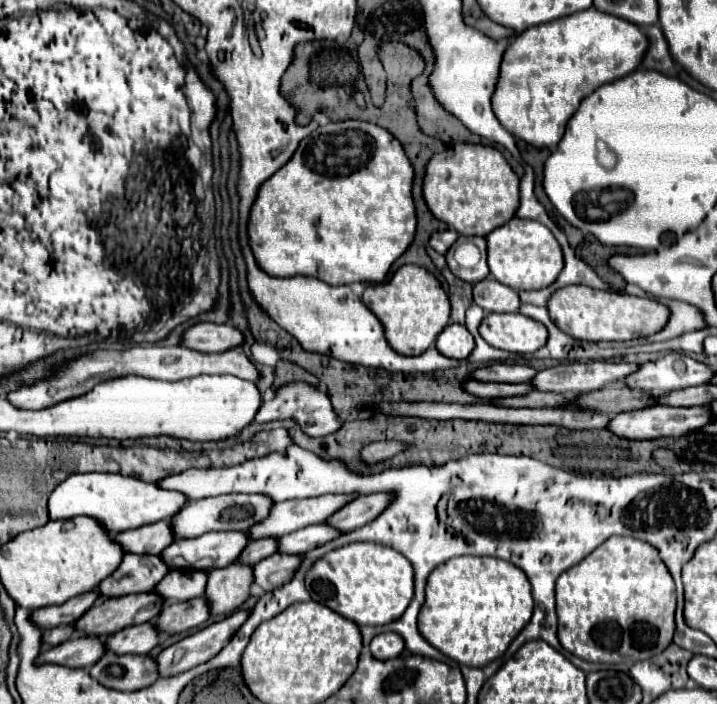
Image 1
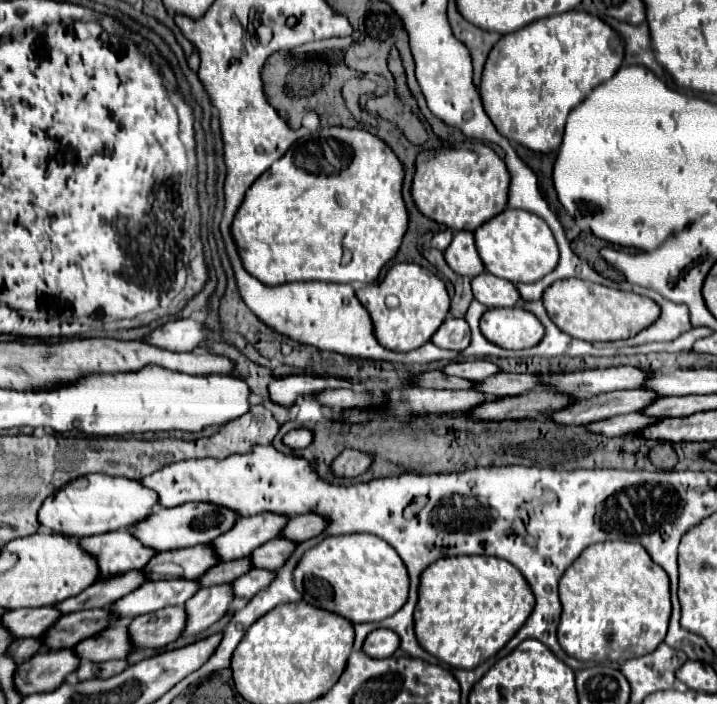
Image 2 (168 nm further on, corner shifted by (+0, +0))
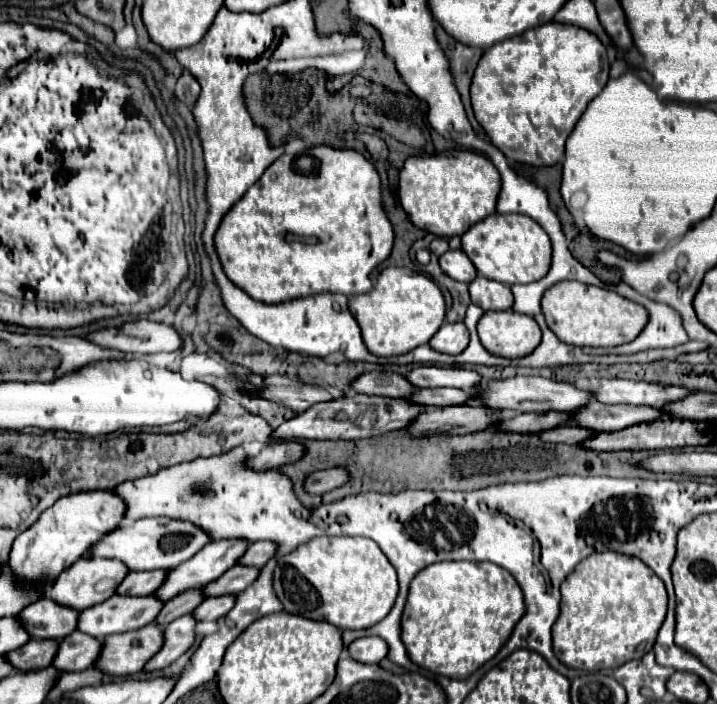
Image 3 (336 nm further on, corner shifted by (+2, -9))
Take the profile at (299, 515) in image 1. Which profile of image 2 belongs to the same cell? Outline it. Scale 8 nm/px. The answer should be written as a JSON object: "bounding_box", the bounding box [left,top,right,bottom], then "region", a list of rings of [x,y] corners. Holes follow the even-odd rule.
{"bounding_box":[213,512,289,560],"region":[[[263,512],[255,516],[241,518],[237,526],[233,526],[227,534],[219,536],[213,544],[215,552],[221,560],[227,558],[243,558],[243,554],[251,556],[251,552],[271,538],[281,536],[289,518],[285,514]]]}

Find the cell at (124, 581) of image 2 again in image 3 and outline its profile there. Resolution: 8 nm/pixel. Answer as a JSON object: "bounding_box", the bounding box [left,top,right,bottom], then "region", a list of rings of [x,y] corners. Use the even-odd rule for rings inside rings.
{"bounding_box":[17,597,79,639],"region":[[[43,597],[25,607],[17,619],[35,639],[63,639],[65,635],[73,633],[77,625],[77,613],[79,611],[57,605],[49,597]]]}

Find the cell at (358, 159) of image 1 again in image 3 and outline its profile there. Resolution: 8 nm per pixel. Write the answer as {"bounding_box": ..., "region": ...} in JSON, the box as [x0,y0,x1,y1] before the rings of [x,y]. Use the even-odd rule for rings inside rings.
{"bounding_box":[215,145,393,303],"region":[[[319,145],[297,155],[281,155],[265,169],[261,179],[247,189],[245,197],[225,213],[215,233],[215,251],[233,285],[243,289],[255,301],[281,303],[325,291],[343,295],[369,293],[369,273],[389,257],[393,237],[391,221],[381,205],[381,181],[375,167],[357,151]],[[285,231],[297,231],[297,235],[321,235],[321,243],[317,243],[317,247],[285,243],[281,239]]]}

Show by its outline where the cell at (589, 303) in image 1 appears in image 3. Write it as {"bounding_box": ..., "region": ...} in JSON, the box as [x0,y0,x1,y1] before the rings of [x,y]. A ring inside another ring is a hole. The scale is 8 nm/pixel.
{"bounding_box":[541,281,649,347],"region":[[[579,281],[555,283],[551,289],[545,291],[541,307],[549,329],[555,331],[555,335],[569,345],[577,343],[613,343],[611,347],[623,345],[633,341],[643,331],[649,319],[645,307],[621,297],[615,291],[585,285]]]}

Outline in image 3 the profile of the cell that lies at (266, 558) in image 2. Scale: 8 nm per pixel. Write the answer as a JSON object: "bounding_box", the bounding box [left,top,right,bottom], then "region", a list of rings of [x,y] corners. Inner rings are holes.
{"bounding_box":[201,565,259,597],"region":[[[233,565],[229,571],[225,571],[219,579],[215,579],[213,583],[207,583],[201,593],[203,597],[221,597],[221,595],[235,595],[241,593],[245,587],[249,587],[249,583],[253,583],[253,579],[257,577],[259,569],[253,567],[237,567]]]}

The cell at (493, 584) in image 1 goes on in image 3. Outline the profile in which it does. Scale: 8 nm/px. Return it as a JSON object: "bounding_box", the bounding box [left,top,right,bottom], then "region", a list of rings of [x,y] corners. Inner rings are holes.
{"bounding_box":[401,561,525,679],"region":[[[441,561],[421,569],[409,587],[407,603],[401,615],[401,641],[407,649],[409,659],[443,677],[467,679],[475,669],[493,659],[503,643],[513,633],[517,621],[525,613],[523,593],[513,575],[495,563],[481,561]]]}

